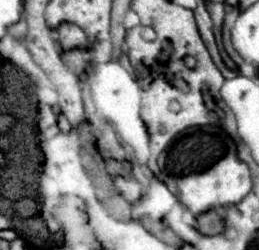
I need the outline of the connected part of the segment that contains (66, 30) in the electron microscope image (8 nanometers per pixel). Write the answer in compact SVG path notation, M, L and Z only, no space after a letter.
M62 23L58 29L58 43L64 51L70 49L88 49L88 37L84 31L72 23Z

